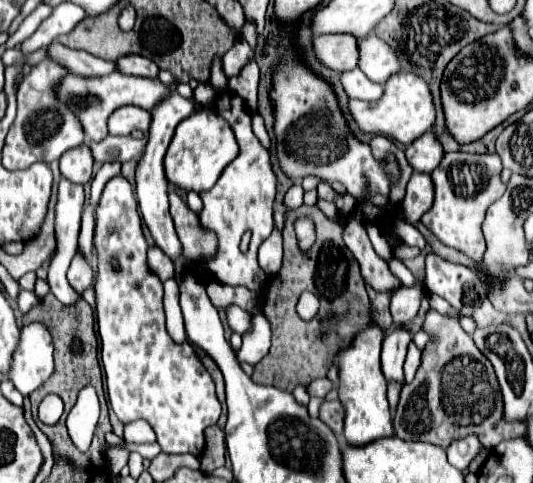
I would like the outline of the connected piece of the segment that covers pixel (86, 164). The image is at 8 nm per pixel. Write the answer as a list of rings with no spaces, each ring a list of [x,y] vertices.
[[[81,144],[73,150],[67,150],[61,156],[61,174],[75,182],[75,184],[85,184],[91,180],[93,174],[93,154],[87,144]]]

